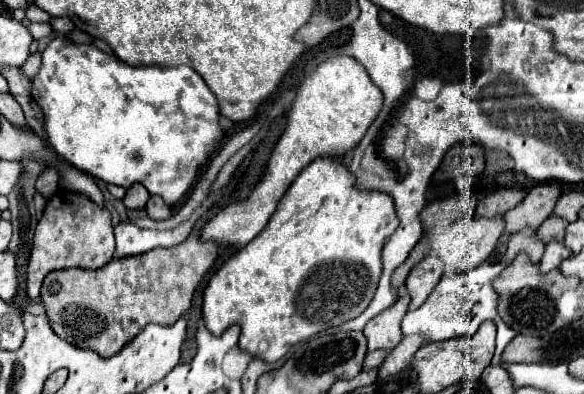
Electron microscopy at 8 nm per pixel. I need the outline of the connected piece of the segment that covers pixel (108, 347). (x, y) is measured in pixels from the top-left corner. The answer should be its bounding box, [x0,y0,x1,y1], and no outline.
[40,224,218,358]

